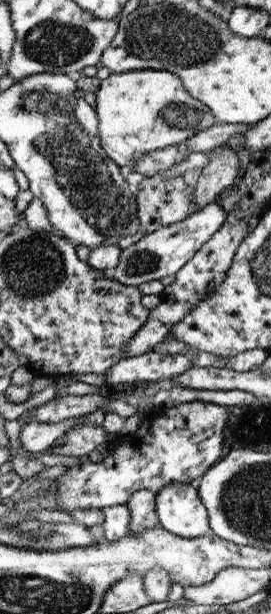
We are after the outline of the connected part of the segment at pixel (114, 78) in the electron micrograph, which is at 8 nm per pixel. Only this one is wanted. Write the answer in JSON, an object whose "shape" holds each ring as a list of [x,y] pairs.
{"shape":[[[134,69],[128,72],[110,73],[99,81],[99,86],[95,91],[95,102],[93,110],[97,117],[100,147],[120,170],[122,167],[133,169],[133,163],[140,159],[143,153],[184,142],[209,125],[216,123],[208,107],[190,97],[184,91],[180,78],[169,71]]]}

